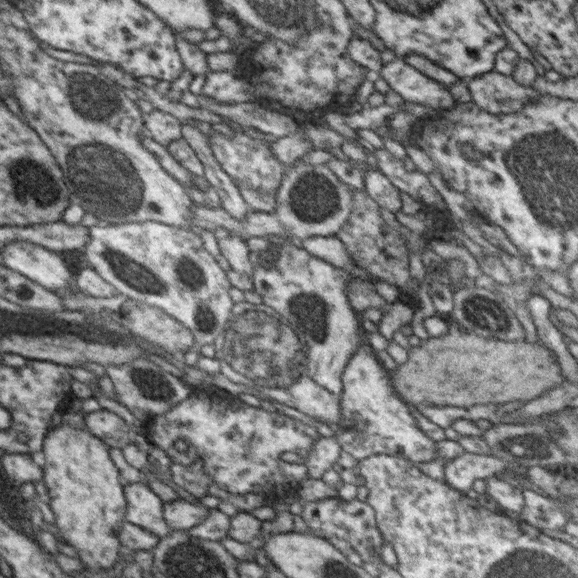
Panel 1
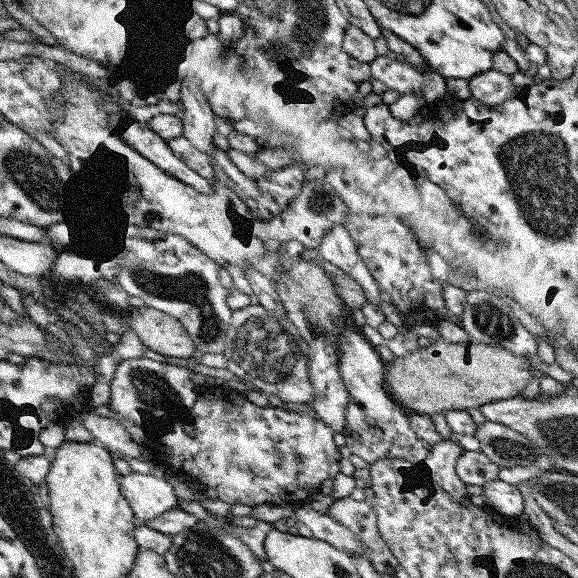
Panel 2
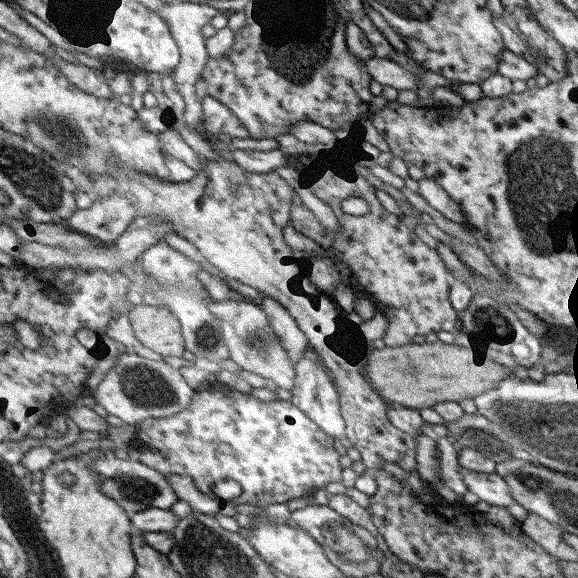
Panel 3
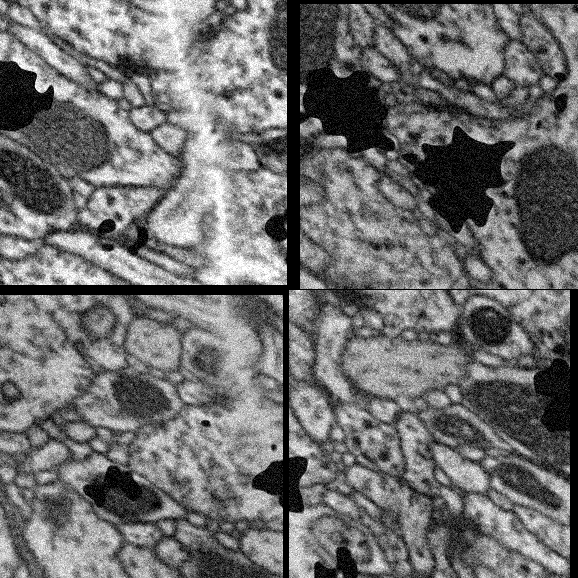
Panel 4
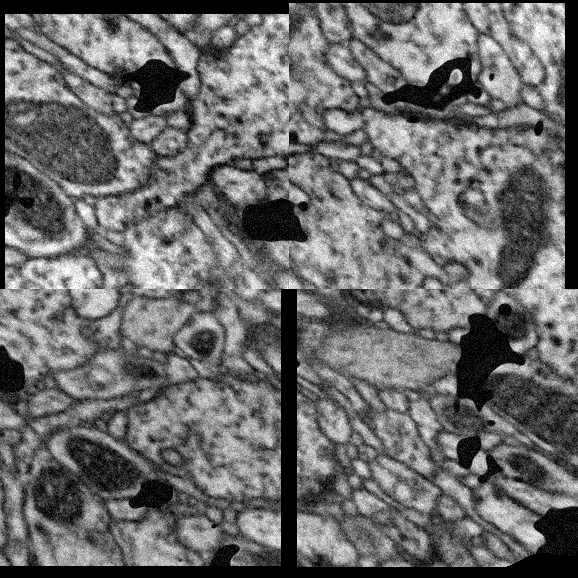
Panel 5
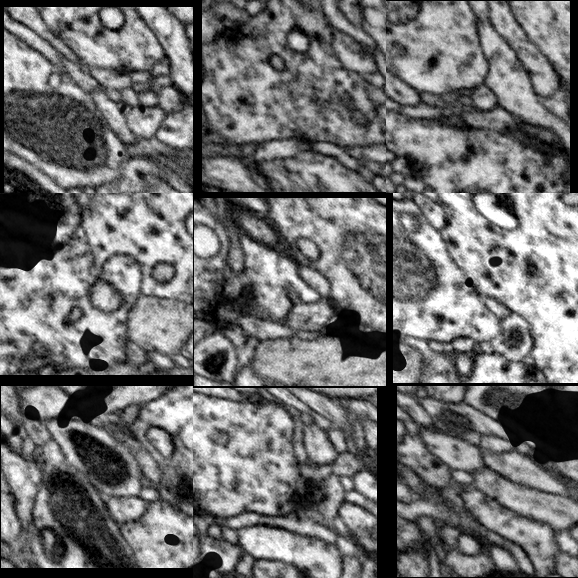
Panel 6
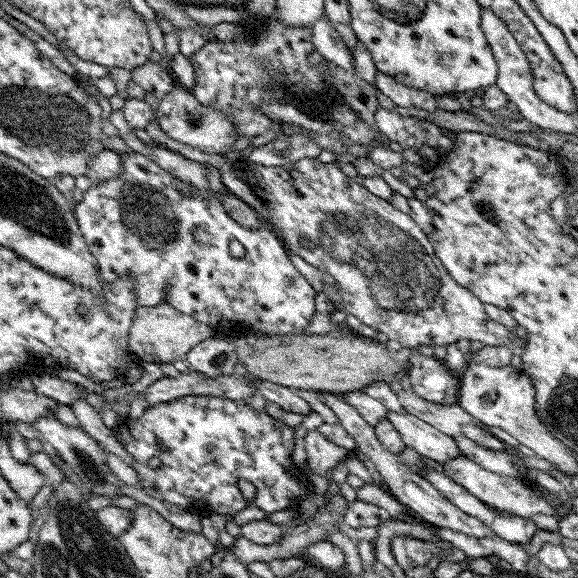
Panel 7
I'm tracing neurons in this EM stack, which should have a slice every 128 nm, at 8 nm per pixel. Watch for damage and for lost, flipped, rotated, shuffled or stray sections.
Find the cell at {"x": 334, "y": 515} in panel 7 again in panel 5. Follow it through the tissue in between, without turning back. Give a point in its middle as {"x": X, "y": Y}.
{"x": 199, "y": 533}

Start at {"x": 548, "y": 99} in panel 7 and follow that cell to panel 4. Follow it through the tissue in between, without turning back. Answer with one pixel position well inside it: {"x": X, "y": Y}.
{"x": 544, "y": 46}

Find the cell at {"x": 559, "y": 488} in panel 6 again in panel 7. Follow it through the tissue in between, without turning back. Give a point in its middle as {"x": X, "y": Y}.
{"x": 499, "y": 463}

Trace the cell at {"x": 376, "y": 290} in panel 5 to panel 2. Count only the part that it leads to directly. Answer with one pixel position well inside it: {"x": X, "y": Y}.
{"x": 391, "y": 252}

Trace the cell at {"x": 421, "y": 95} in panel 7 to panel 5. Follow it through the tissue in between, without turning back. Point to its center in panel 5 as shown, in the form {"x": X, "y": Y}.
{"x": 378, "y": 72}

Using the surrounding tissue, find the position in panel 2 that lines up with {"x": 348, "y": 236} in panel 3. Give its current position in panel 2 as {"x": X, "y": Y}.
{"x": 353, "y": 239}

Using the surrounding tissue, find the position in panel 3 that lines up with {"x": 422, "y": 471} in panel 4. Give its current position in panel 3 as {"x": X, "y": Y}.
{"x": 432, "y": 477}

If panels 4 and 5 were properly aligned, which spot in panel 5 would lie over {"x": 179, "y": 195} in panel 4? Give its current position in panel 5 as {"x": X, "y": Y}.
{"x": 183, "y": 207}

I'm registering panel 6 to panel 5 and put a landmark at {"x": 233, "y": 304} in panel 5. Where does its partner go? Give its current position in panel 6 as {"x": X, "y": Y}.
{"x": 242, "y": 321}

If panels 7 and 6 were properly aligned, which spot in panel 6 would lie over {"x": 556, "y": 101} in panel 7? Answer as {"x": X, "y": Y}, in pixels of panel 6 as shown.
{"x": 548, "y": 102}

